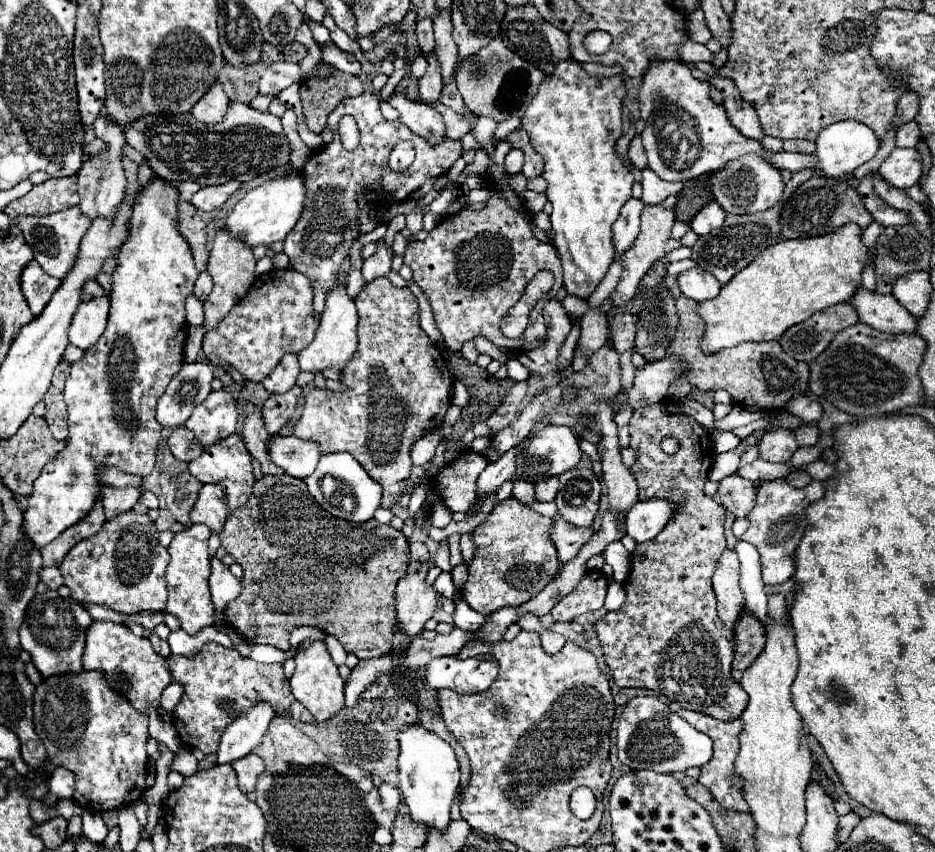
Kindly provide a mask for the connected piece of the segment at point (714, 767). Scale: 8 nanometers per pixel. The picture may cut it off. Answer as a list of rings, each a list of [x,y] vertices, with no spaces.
[[[670,703],[670,709],[672,711],[678,711],[688,723],[692,723],[696,729],[704,731],[714,741],[714,757],[702,767],[702,773],[698,777],[698,783],[704,785],[724,809],[730,809],[730,811],[748,811],[746,801],[742,799],[742,781],[734,775],[734,759],[738,755],[738,735],[742,731],[742,721],[740,719],[730,721],[730,723],[716,721],[716,719],[710,719],[708,715],[702,715],[702,713],[684,711],[678,703]]]

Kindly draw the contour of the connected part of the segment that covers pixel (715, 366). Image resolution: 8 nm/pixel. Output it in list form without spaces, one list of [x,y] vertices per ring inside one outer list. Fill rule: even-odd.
[[[668,275],[666,285],[676,295],[676,307],[680,313],[680,327],[672,341],[670,353],[682,355],[690,363],[692,369],[688,371],[686,379],[696,389],[726,389],[736,404],[753,406],[758,403],[758,407],[766,410],[778,410],[792,398],[793,394],[800,395],[802,391],[808,389],[808,365],[786,355],[778,345],[778,341],[742,343],[734,349],[718,351],[718,355],[702,355],[702,351],[698,351],[698,339],[702,339],[704,335],[704,327],[702,319],[698,319],[696,313],[698,303],[680,293],[680,289],[676,287],[676,277]],[[778,367],[786,367],[786,371]]]

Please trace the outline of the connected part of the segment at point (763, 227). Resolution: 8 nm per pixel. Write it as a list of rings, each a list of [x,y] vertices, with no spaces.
[[[802,169],[798,173],[792,175],[790,183],[786,183],[782,199],[756,215],[726,215],[726,221],[720,229],[714,229],[710,235],[700,237],[696,241],[696,245],[692,247],[692,259],[698,263],[698,267],[710,271],[722,285],[728,283],[740,269],[744,269],[748,263],[752,263],[766,247],[774,245],[780,241],[780,213],[782,207],[786,203],[786,199],[790,199],[790,195],[810,177],[814,175],[814,169]]]

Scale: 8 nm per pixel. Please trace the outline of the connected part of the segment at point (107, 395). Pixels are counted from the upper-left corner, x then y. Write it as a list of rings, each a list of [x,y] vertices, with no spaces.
[[[154,177],[148,185],[142,187],[140,193],[136,193],[134,197],[134,207],[132,207],[132,215],[130,215],[130,221],[128,221],[128,237],[126,241],[122,243],[122,247],[118,249],[118,265],[112,273],[112,291],[110,291],[110,315],[108,315],[108,325],[106,325],[106,331],[102,333],[102,337],[98,339],[98,343],[94,343],[94,347],[86,349],[84,357],[72,365],[72,371],[70,371],[70,377],[66,379],[66,389],[64,389],[64,401],[68,405],[68,429],[70,429],[70,437],[68,437],[68,445],[66,445],[66,451],[62,451],[62,455],[58,459],[54,459],[54,463],[48,463],[44,467],[44,471],[40,473],[40,477],[34,481],[34,493],[28,497],[28,509],[24,513],[24,523],[22,523],[22,531],[26,533],[26,537],[38,547],[46,547],[50,541],[54,541],[62,531],[66,531],[68,527],[72,527],[74,523],[78,523],[78,519],[82,519],[92,507],[94,507],[94,501],[96,497],[100,495],[100,483],[98,483],[98,477],[96,477],[96,467],[98,465],[114,465],[118,469],[122,469],[124,473],[132,473],[132,475],[150,475],[154,463],[156,463],[156,449],[158,449],[158,439],[160,439],[160,423],[156,421],[156,403],[158,403],[158,397],[164,393],[166,385],[170,383],[170,379],[176,375],[176,371],[182,367],[184,359],[182,359],[182,349],[184,349],[184,343],[186,343],[186,335],[188,335],[188,323],[186,323],[186,309],[184,309],[184,303],[186,303],[186,297],[192,293],[194,289],[194,283],[198,279],[198,271],[194,267],[194,259],[192,259],[192,251],[188,247],[188,241],[180,235],[178,231],[178,189],[170,183],[170,181],[164,181],[160,177]]]

